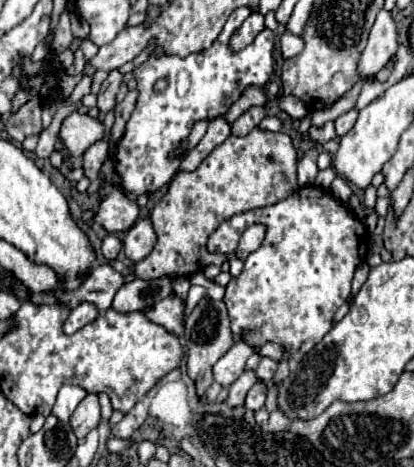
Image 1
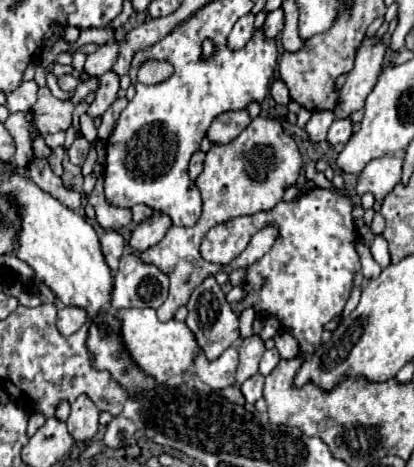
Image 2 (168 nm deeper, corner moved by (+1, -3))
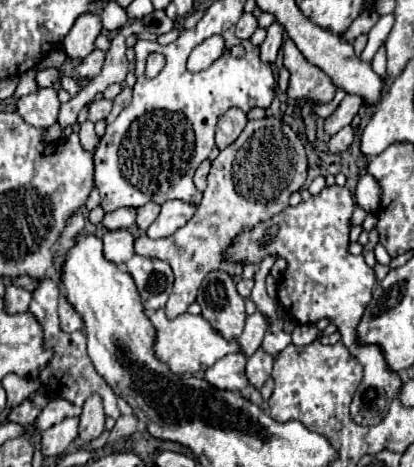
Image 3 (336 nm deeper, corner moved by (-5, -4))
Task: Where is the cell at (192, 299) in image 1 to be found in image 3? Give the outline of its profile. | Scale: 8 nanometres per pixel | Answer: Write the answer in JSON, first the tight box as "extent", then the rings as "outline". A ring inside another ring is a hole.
{"extent":[206,353,248,391],"outline":[[[232,353],[222,357],[218,363],[214,363],[206,371],[206,381],[218,389],[228,389],[228,391],[240,391],[248,385],[246,373],[244,373],[246,357],[242,353]]]}

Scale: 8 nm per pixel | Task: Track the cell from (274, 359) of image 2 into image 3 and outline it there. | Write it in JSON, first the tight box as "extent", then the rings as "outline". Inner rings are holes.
{"extent":[262,329,290,355],"outline":[[[278,329],[278,331],[266,331],[266,335],[264,335],[264,341],[262,341],[262,347],[266,347],[266,351],[270,353],[270,355],[278,355],[282,349],[286,349],[290,345],[290,333],[286,333],[286,331],[282,331],[282,329]]]}

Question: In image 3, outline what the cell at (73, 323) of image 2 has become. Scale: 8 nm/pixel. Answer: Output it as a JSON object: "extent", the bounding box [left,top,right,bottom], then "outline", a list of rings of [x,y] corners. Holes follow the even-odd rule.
{"extent":[58,295,84,333],"outline":[[[60,295],[60,305],[58,307],[60,307],[60,327],[62,327],[62,331],[72,333],[72,331],[78,331],[78,329],[84,327],[82,317],[72,309],[66,295]]]}

